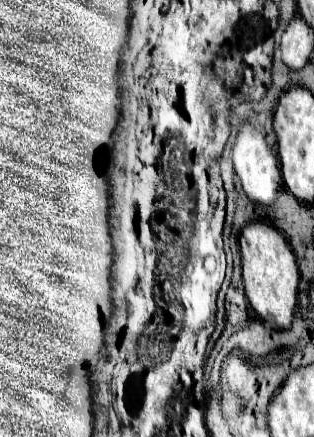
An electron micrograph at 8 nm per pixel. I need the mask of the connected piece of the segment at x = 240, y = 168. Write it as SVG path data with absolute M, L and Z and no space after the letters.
M242 124L238 138L234 142L232 148L232 160L234 160L234 170L242 182L242 188L246 192L246 196L254 202L254 204L264 204L264 206L272 206L276 200L276 194L282 186L282 174L280 174L280 162L274 156L274 152L268 148L268 144L264 142L264 136L250 124Z

